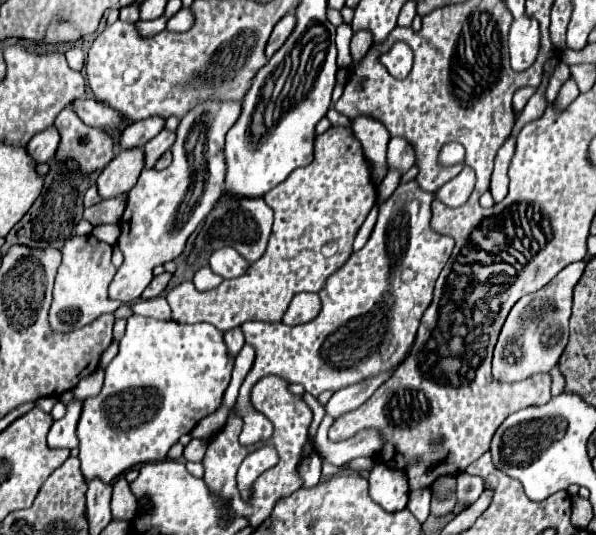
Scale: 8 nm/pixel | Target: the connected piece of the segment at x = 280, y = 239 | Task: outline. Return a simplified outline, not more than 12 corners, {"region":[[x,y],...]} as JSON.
{"region":[[351,128],[263,196],[263,258],[209,292],[167,294],[175,322],[279,322],[347,262],[377,198]]}

